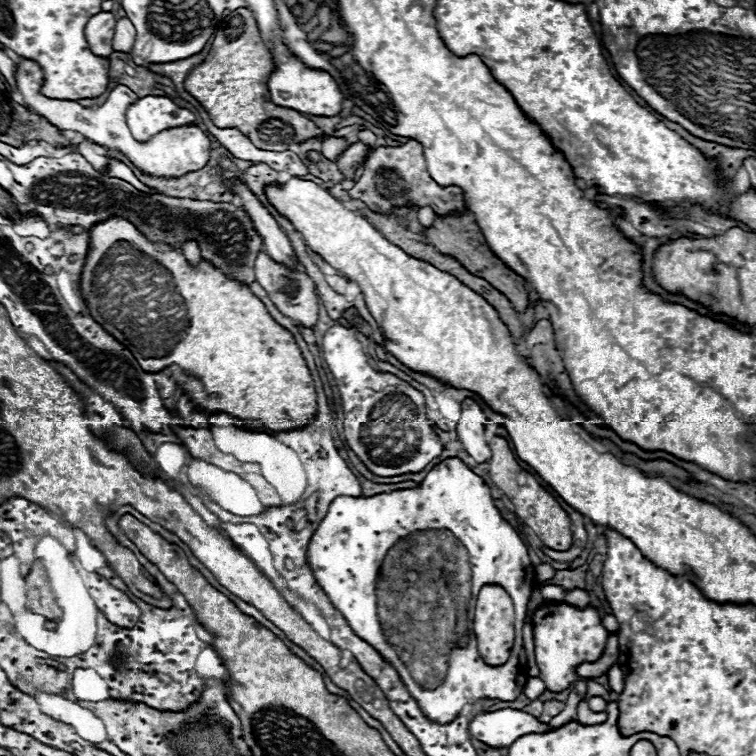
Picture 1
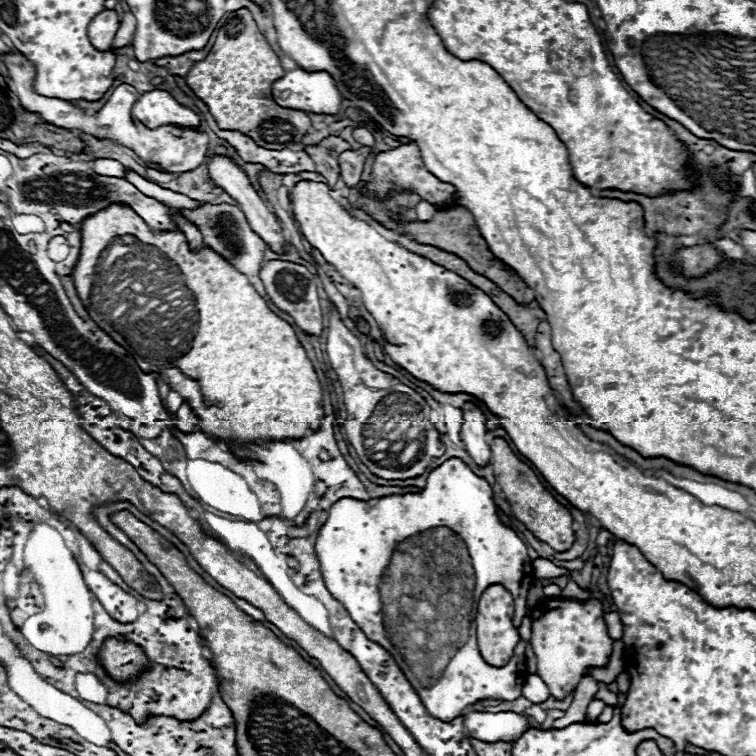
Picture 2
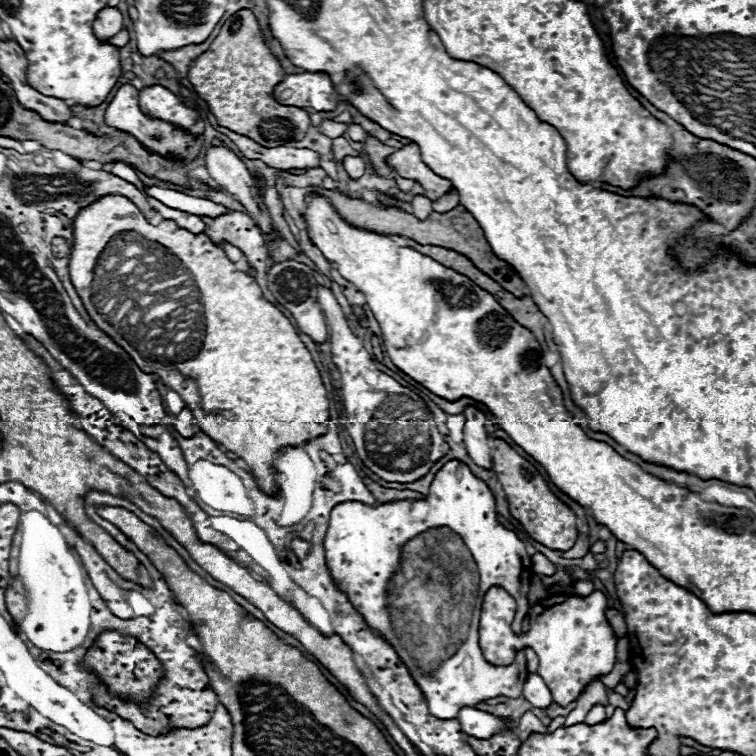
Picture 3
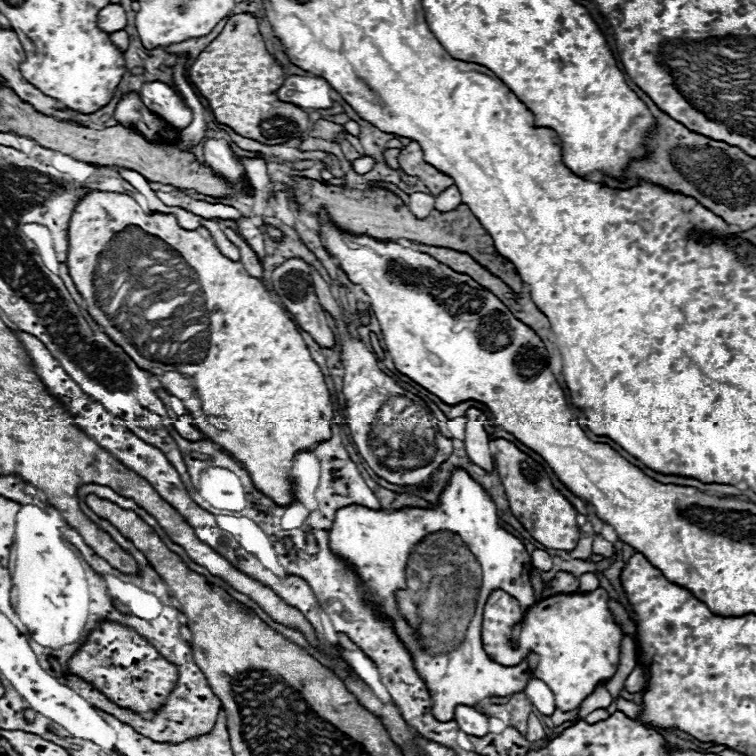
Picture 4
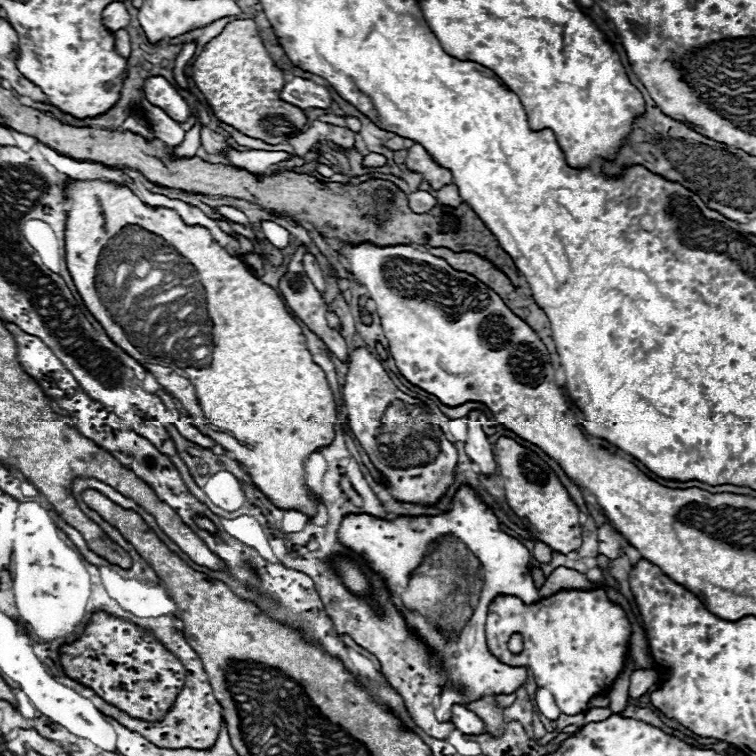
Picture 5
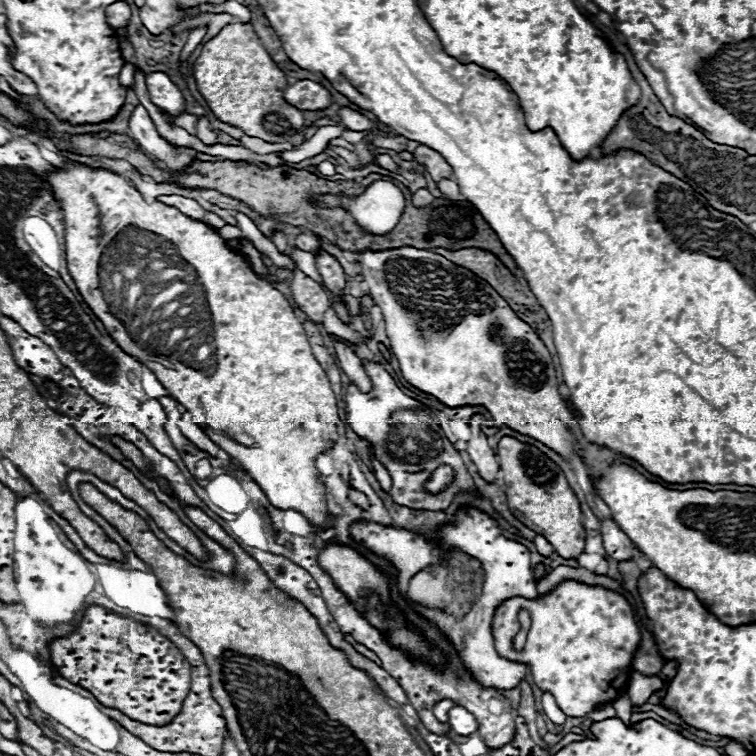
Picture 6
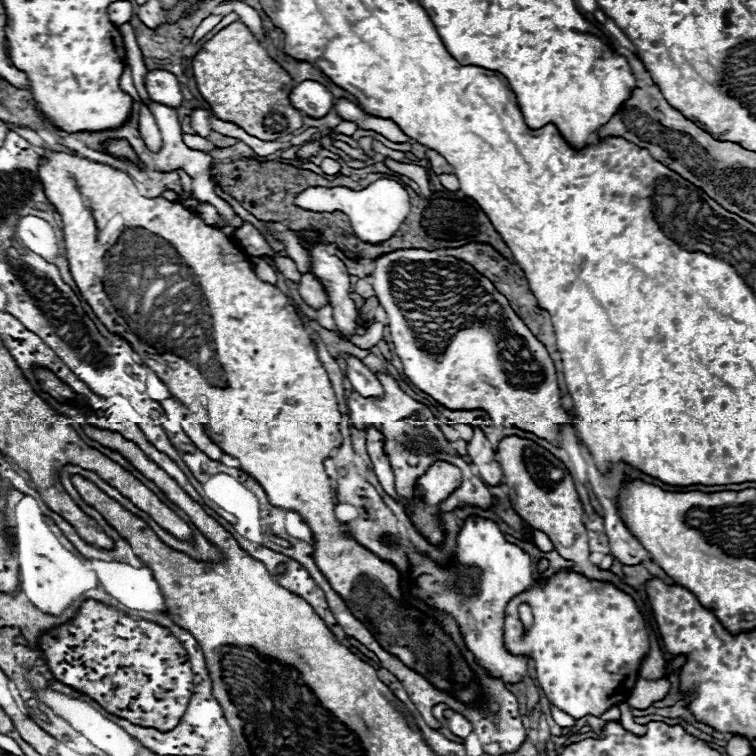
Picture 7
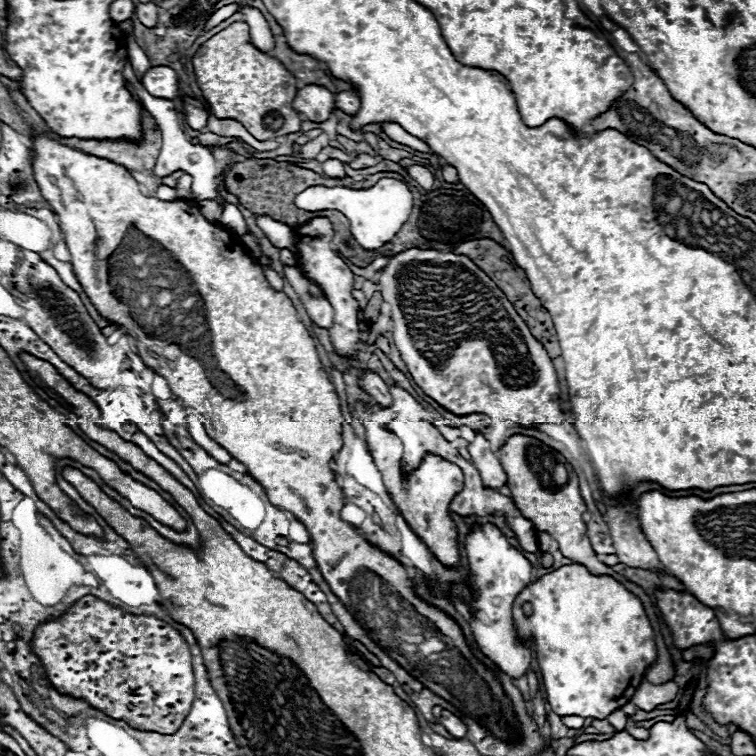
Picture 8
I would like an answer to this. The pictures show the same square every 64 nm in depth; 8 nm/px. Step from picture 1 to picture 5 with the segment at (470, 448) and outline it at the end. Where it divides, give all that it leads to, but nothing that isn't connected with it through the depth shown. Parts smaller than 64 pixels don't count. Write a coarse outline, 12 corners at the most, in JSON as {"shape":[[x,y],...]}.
{"shape":[[468,416],[466,454],[482,474],[496,472],[488,436],[478,424]]}

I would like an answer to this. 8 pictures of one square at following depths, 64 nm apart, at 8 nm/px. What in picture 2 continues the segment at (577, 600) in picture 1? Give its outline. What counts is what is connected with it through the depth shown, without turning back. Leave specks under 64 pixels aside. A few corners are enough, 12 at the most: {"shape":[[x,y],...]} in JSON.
{"shape":[[574,580],[562,588],[562,596],[570,600],[588,600],[590,592],[582,590]]}

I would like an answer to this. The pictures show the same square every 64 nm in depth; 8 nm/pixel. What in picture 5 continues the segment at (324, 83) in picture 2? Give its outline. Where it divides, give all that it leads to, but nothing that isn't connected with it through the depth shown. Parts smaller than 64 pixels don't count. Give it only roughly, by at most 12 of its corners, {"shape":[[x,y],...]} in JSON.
{"shape":[[306,78],[284,84],[280,98],[302,110],[330,108],[326,86]]}

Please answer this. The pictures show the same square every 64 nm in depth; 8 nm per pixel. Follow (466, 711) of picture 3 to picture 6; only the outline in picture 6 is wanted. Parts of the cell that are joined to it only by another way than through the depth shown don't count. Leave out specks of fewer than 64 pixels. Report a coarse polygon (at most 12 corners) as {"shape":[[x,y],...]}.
{"shape":[[460,706],[448,712],[452,732],[470,736],[478,730],[474,716]]}

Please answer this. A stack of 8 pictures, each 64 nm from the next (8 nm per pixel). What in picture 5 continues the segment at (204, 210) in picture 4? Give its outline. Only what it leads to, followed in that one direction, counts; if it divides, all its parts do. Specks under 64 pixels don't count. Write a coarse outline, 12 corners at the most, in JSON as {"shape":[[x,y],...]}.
{"shape":[[218,206],[220,214],[228,220],[238,222],[242,226],[250,226],[250,220],[244,212],[230,208],[230,206]]}

